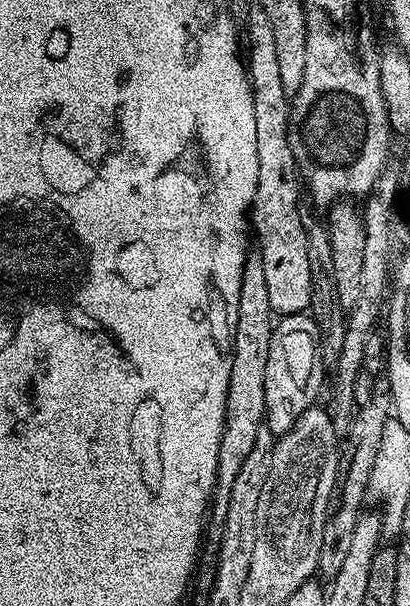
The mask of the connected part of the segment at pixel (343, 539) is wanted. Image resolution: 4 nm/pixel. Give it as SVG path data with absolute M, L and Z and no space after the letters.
M381 376L373 386L373 395L369 398L369 406L356 411L353 423L348 432L343 435L343 473L339 478L339 501L332 507L329 522L323 528L323 548L319 548L319 564L317 565L320 577L331 580L343 560L347 557L351 545L351 532L355 532L357 517L363 512L361 500L369 487L371 468L375 466L375 452L379 452L379 440L383 436L383 428L391 421L393 397L389 395L389 379Z

